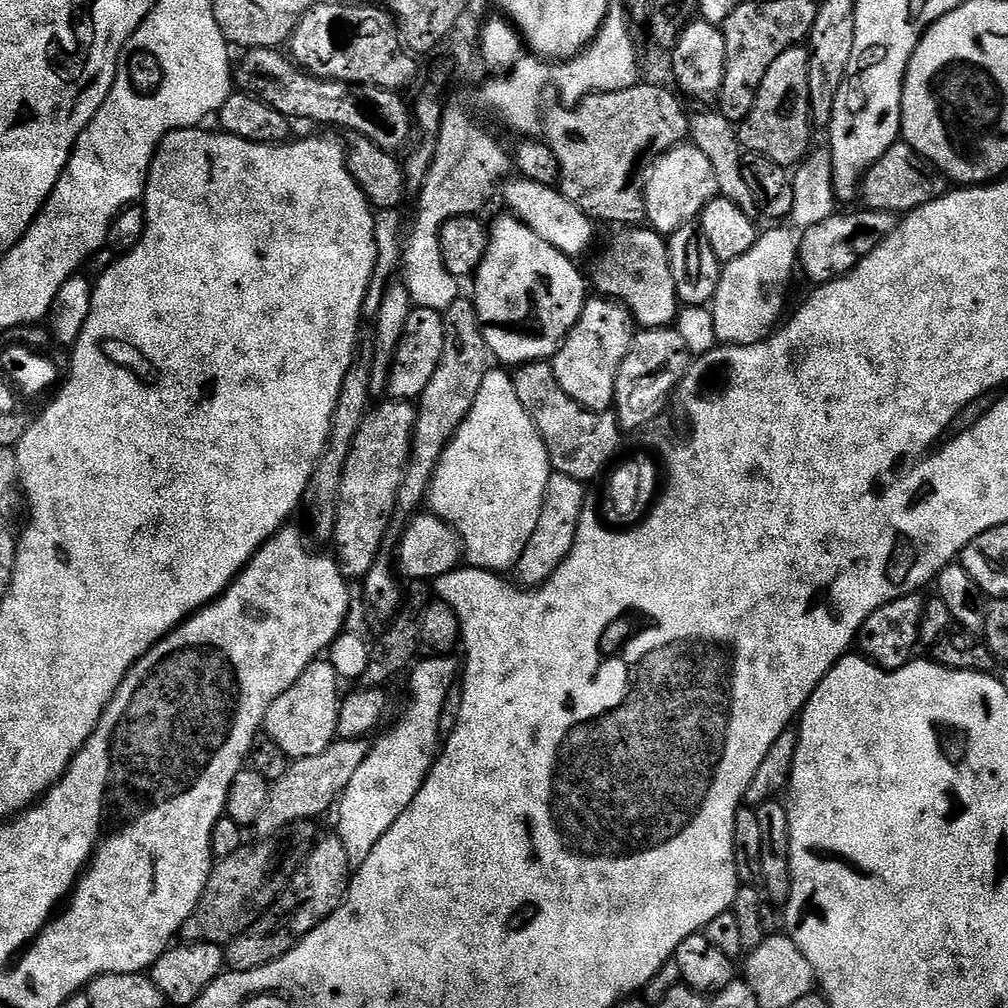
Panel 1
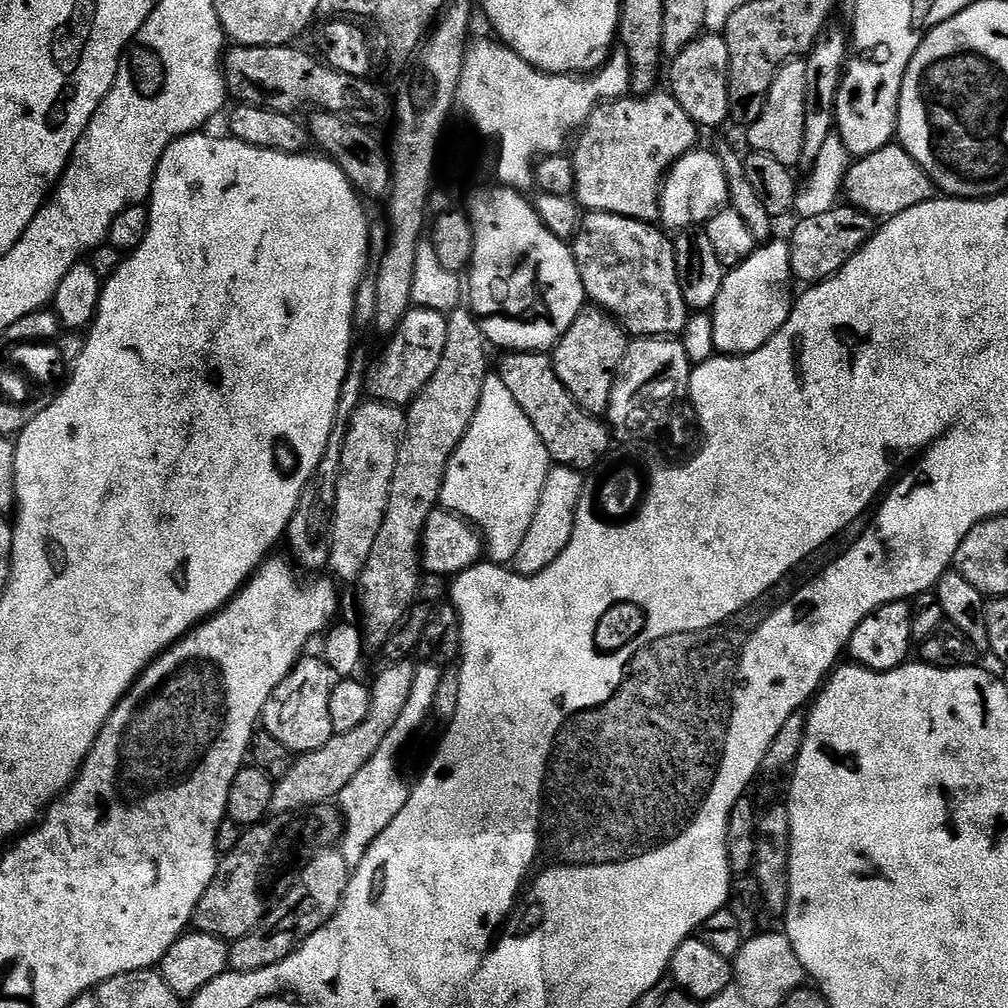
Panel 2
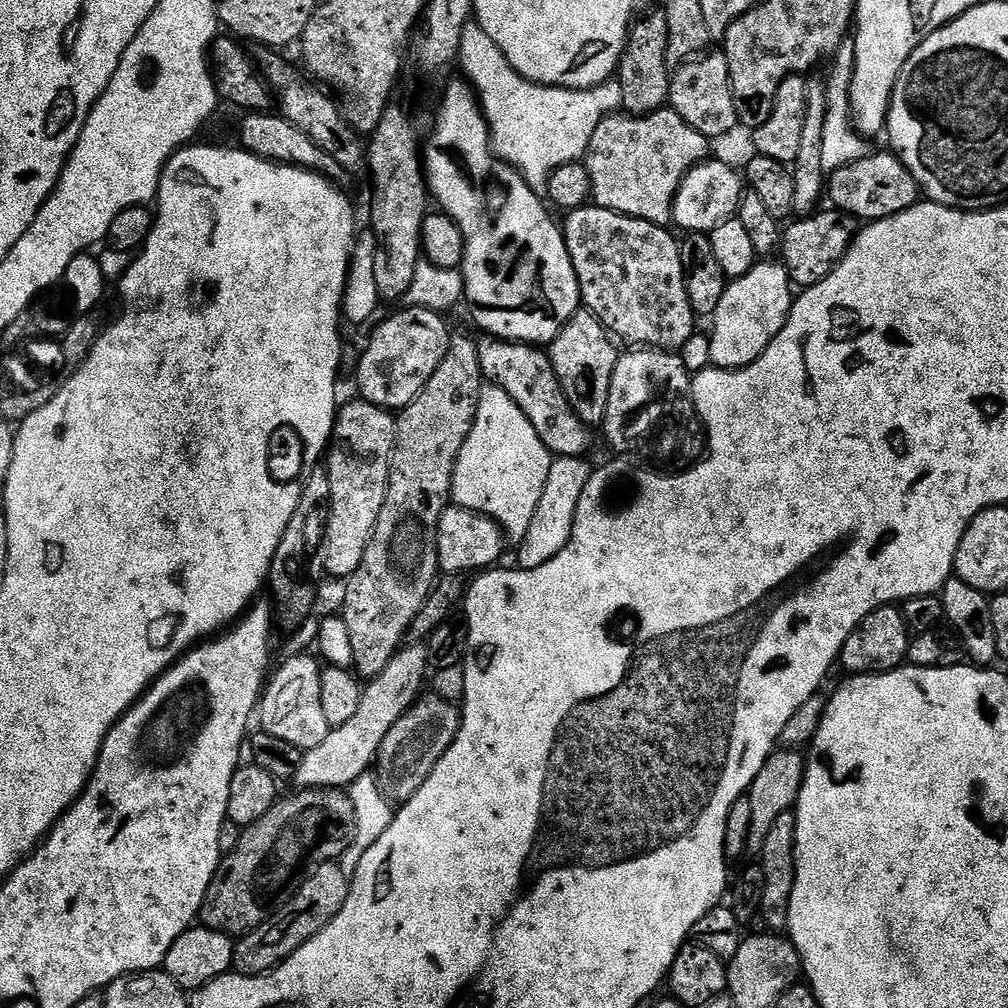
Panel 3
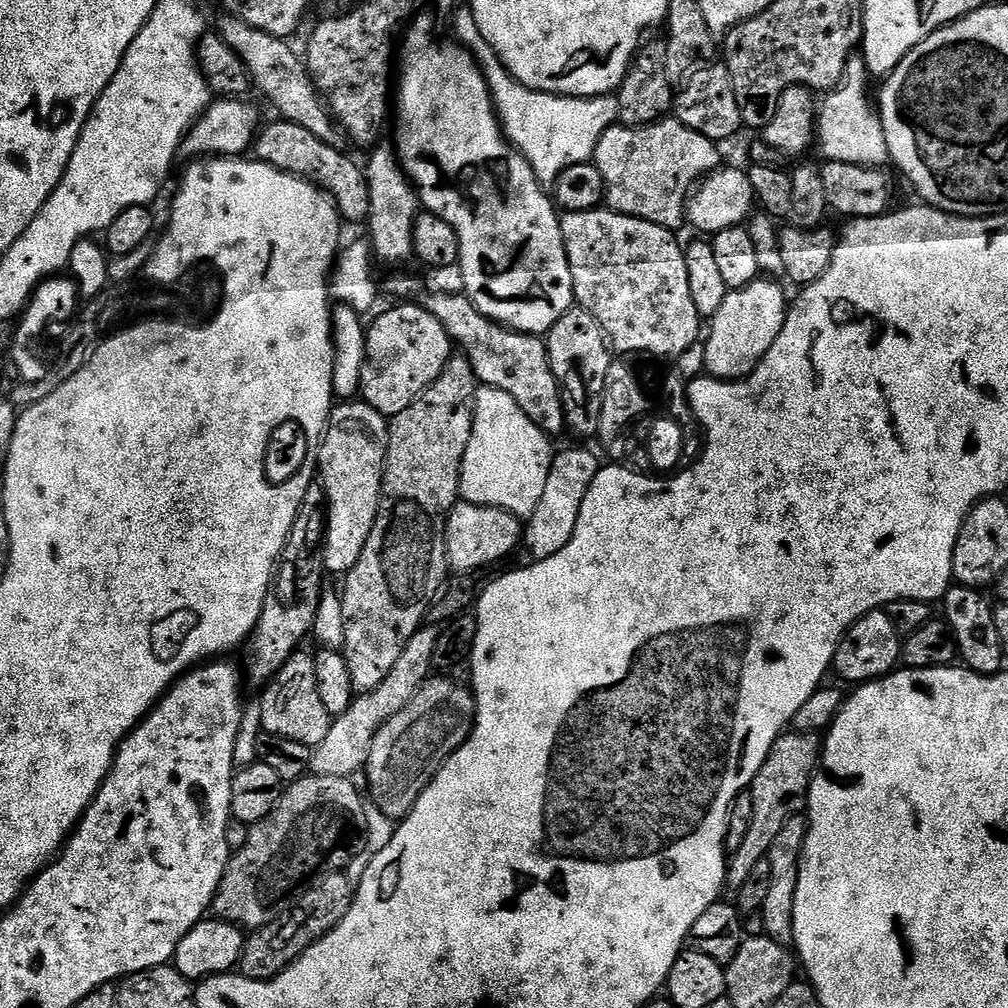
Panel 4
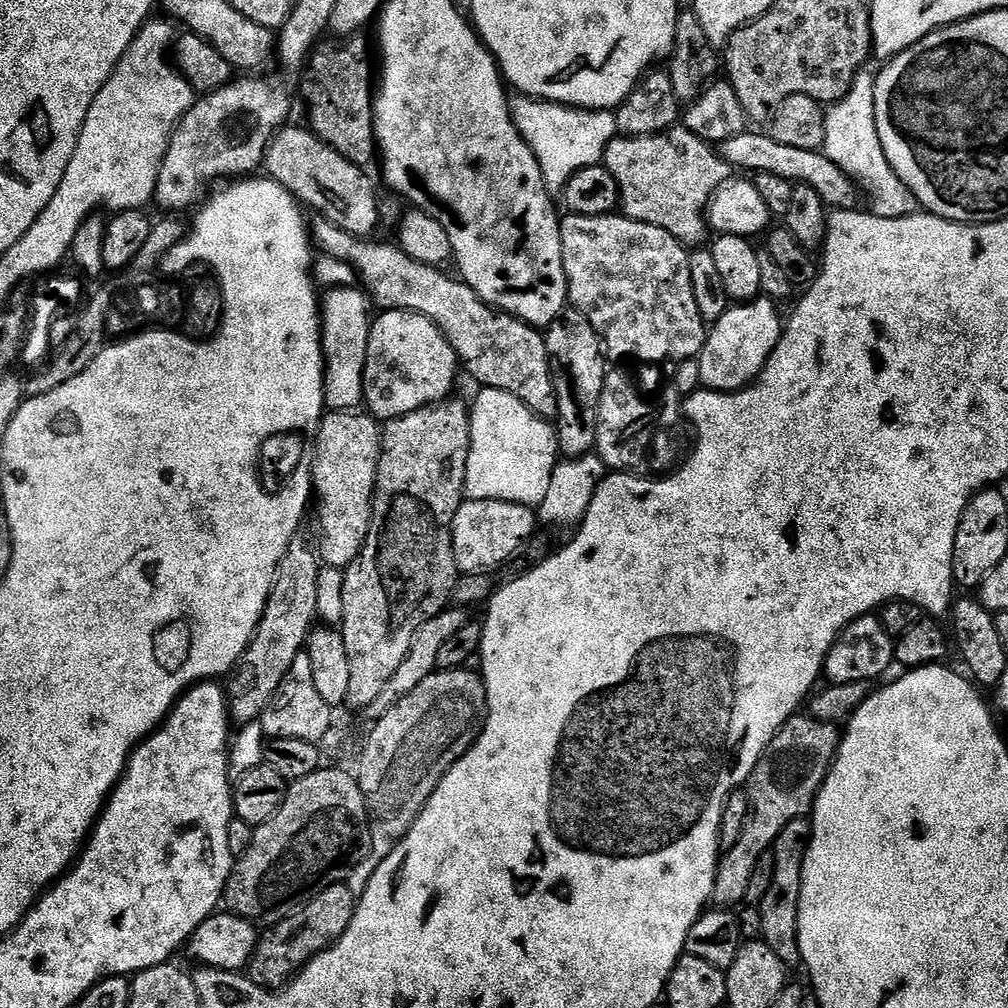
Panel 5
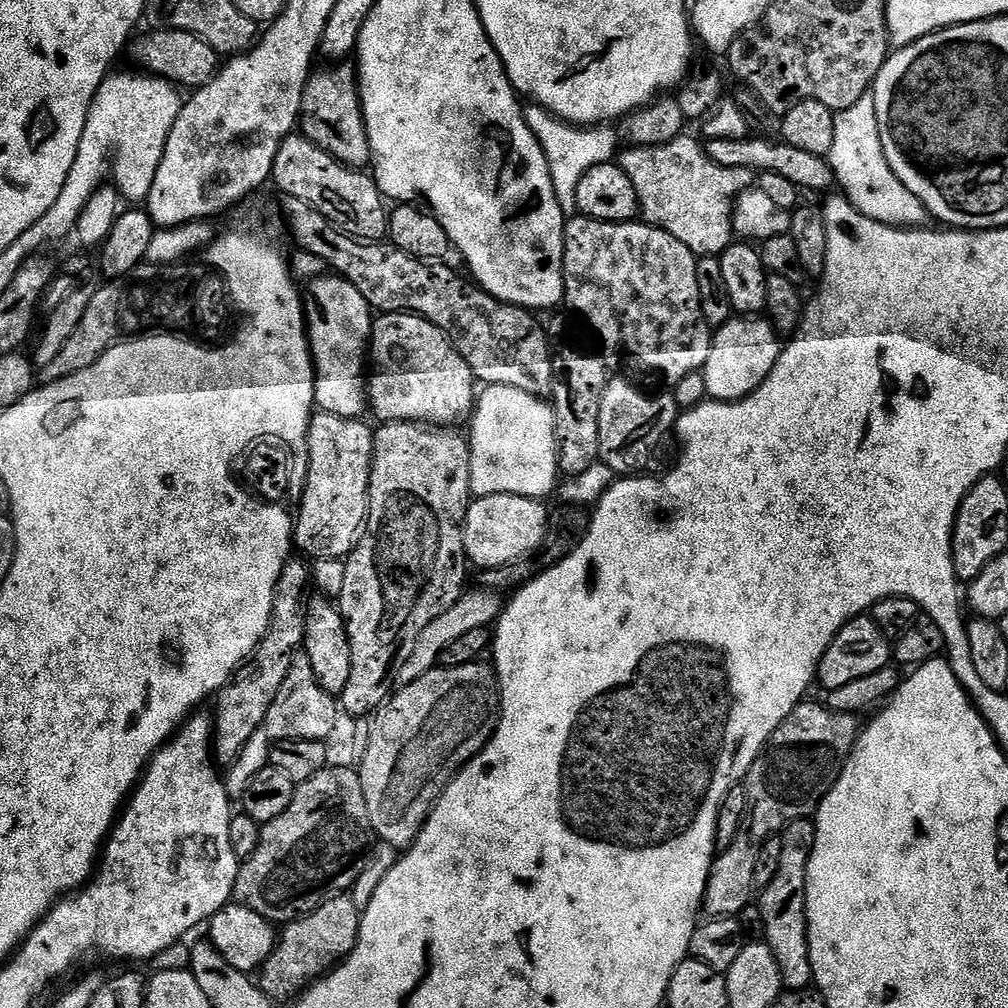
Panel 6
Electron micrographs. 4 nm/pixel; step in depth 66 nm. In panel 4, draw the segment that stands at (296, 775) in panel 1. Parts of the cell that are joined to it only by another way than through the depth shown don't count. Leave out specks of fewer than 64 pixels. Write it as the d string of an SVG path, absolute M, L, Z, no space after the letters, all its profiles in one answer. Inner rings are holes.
M421 626L406 642L406 650L402 650L402 655L398 657L398 662L394 662L390 674L386 674L386 679L382 686L377 686L375 690L359 693L353 699L352 705L346 710L346 714L333 719L330 730L322 743L315 745L312 754L311 771L318 776L346 776L355 777L355 772L365 767L368 763L370 746L382 730L382 726L402 706L410 703L410 698L418 694L418 690L430 679L433 671L432 659L434 658L434 646L438 643L440 628L436 626Z

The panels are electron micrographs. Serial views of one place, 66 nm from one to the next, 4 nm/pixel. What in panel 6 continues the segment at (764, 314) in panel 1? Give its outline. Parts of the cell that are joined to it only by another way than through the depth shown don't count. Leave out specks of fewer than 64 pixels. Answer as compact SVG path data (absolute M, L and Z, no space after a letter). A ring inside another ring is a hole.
M733 318L721 328L715 329L710 358L706 358L702 369L707 395L714 400L746 398L758 390L762 382L766 382L770 370L774 370L778 362L781 347L781 337L764 318Z

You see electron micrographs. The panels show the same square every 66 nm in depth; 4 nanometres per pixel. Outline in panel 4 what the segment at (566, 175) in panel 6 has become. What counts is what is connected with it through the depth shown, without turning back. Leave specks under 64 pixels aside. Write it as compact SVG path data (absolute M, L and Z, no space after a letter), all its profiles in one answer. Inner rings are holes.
M457 7L451 20L456 27L455 39L479 60L480 67L484 69L484 75L492 87L496 115L500 117L504 135L524 155L526 162L530 162L536 181L545 190L555 189L558 178L570 166L589 163L595 157L598 142L602 142L602 134L606 134L606 130L613 128L620 119L619 95L559 96L530 90L530 86L522 86L522 82L508 73L498 54L494 54L490 42L482 38L471 7Z

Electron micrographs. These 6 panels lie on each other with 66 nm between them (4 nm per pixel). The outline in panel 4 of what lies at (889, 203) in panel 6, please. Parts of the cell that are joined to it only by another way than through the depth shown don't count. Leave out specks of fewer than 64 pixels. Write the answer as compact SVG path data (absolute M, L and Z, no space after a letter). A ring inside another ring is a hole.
M854 54L848 60L840 85L823 97L818 108L818 148L820 144L821 150L824 151L823 159L825 161L837 160L847 164L857 164L863 168L878 169L883 169L889 163L884 127L873 101L872 104L868 101L868 83L870 83L870 77L864 57L860 54Z

